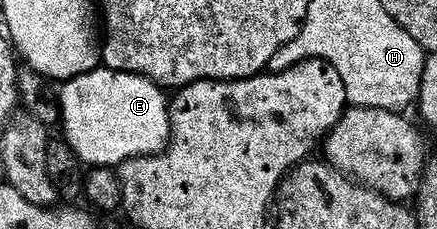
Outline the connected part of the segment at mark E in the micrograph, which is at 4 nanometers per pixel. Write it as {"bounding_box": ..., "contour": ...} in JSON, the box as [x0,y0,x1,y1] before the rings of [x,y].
{"bounding_box":[59,67,173,167],"contour":[[[98,67],[64,82],[59,89],[61,103],[60,124],[65,125],[63,139],[73,148],[85,167],[119,167],[136,157],[154,157],[169,148],[173,135],[171,101],[158,82],[137,73],[120,73],[114,69]]]}

